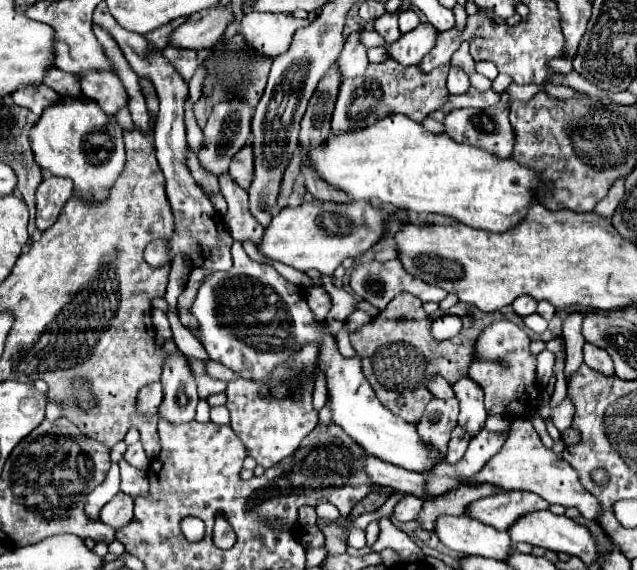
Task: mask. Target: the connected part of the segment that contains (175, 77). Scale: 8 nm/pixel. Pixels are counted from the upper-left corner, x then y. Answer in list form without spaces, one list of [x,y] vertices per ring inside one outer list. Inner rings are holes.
[[[99,2],[95,12],[93,12],[93,24],[101,26],[103,30],[109,30],[109,34],[113,36],[113,40],[119,44],[121,52],[125,54],[127,62],[131,64],[131,68],[137,72],[137,76],[145,76],[149,80],[153,80],[155,84],[155,92],[159,96],[159,112],[157,112],[157,124],[155,124],[155,150],[157,150],[157,160],[159,166],[165,174],[167,180],[167,198],[175,216],[175,234],[171,242],[151,242],[145,250],[145,262],[151,266],[161,266],[167,260],[173,260],[175,254],[183,252],[189,256],[191,260],[191,274],[185,286],[185,290],[178,298],[179,319],[183,326],[193,328],[193,316],[189,312],[191,304],[193,304],[193,294],[197,294],[197,286],[201,286],[199,282],[217,270],[229,270],[231,268],[231,242],[233,238],[229,236],[227,230],[219,230],[217,226],[217,214],[213,204],[209,202],[209,198],[203,194],[203,190],[197,186],[197,182],[191,176],[191,170],[187,168],[187,152],[189,152],[189,144],[187,144],[187,130],[185,130],[185,98],[187,98],[187,84],[181,80],[181,76],[169,66],[169,62],[165,62],[165,58],[157,52],[153,52],[153,48],[149,46],[149,42],[137,34],[137,32],[129,32],[125,28],[121,28],[115,18],[109,14],[109,8],[105,2]]]

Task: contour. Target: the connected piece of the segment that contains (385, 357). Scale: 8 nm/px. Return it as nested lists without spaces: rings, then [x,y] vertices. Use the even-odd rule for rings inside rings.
[[[411,294],[395,296],[385,310],[381,310],[371,322],[363,324],[351,334],[351,344],[357,354],[361,354],[365,376],[369,378],[369,384],[373,386],[377,398],[393,410],[393,414],[401,416],[409,424],[417,424],[421,420],[421,414],[425,412],[425,406],[433,398],[433,394],[427,390],[427,382],[433,376],[443,376],[449,384],[455,384],[459,378],[467,376],[469,370],[469,358],[473,356],[473,342],[477,340],[477,334],[481,330],[497,320],[497,318],[513,318],[513,308],[501,308],[495,312],[481,312],[475,306],[469,306],[465,302],[457,302],[453,308],[449,308],[449,314],[459,314],[463,318],[461,332],[451,338],[437,342],[431,332],[431,318],[423,310],[421,300]],[[399,318],[405,318],[405,324],[397,324]],[[397,400],[403,400],[399,404]]]

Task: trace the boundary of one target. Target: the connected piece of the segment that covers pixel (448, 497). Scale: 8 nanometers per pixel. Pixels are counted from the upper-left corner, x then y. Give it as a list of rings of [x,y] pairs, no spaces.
[[[483,484],[483,486],[459,486],[455,490],[449,490],[445,494],[439,494],[431,500],[427,500],[419,512],[419,522],[421,528],[431,530],[433,522],[441,514],[463,514],[465,506],[481,496],[491,496],[491,494],[501,494],[505,492],[503,488],[497,488],[493,484]]]

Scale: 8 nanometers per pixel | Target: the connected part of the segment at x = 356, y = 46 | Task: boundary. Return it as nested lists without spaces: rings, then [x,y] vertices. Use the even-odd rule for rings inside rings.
[[[353,32],[351,36],[347,36],[345,48],[337,60],[337,70],[341,74],[341,80],[355,78],[365,72],[365,68],[369,64],[365,52],[367,52],[367,48],[359,44],[359,32]]]

